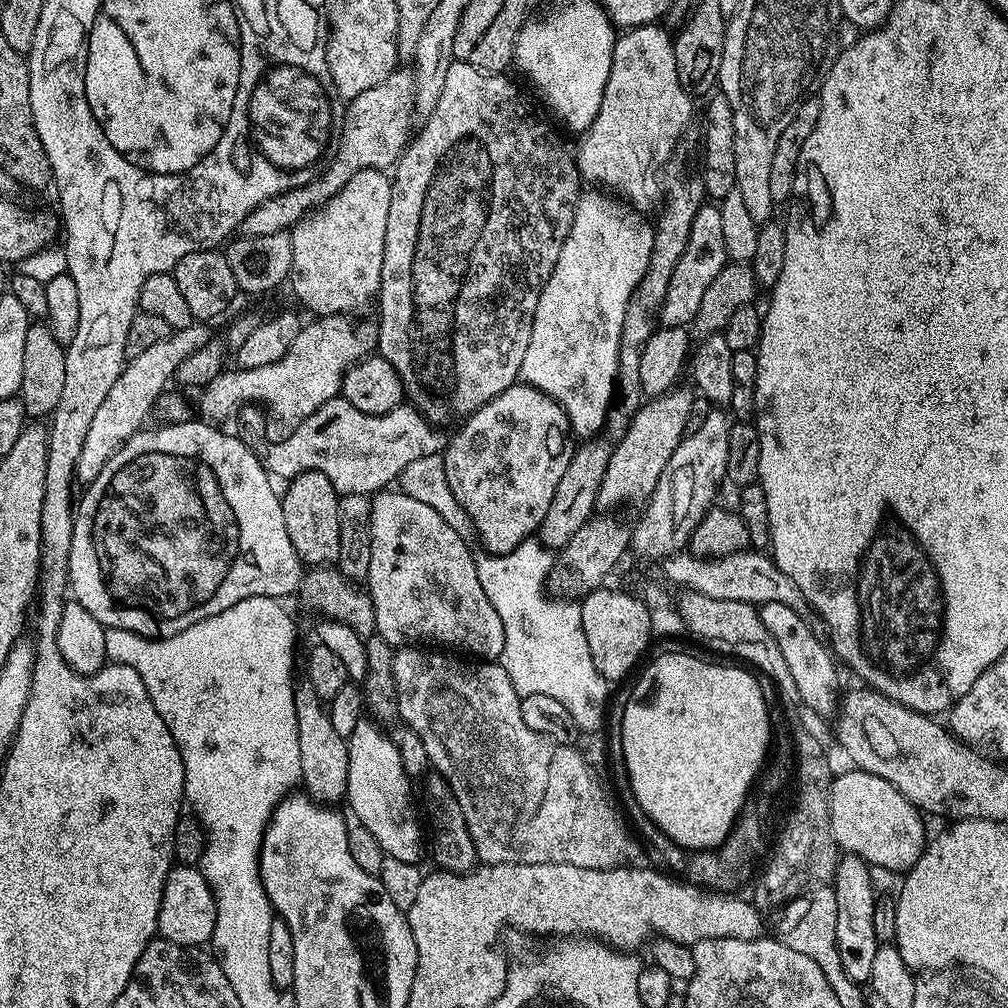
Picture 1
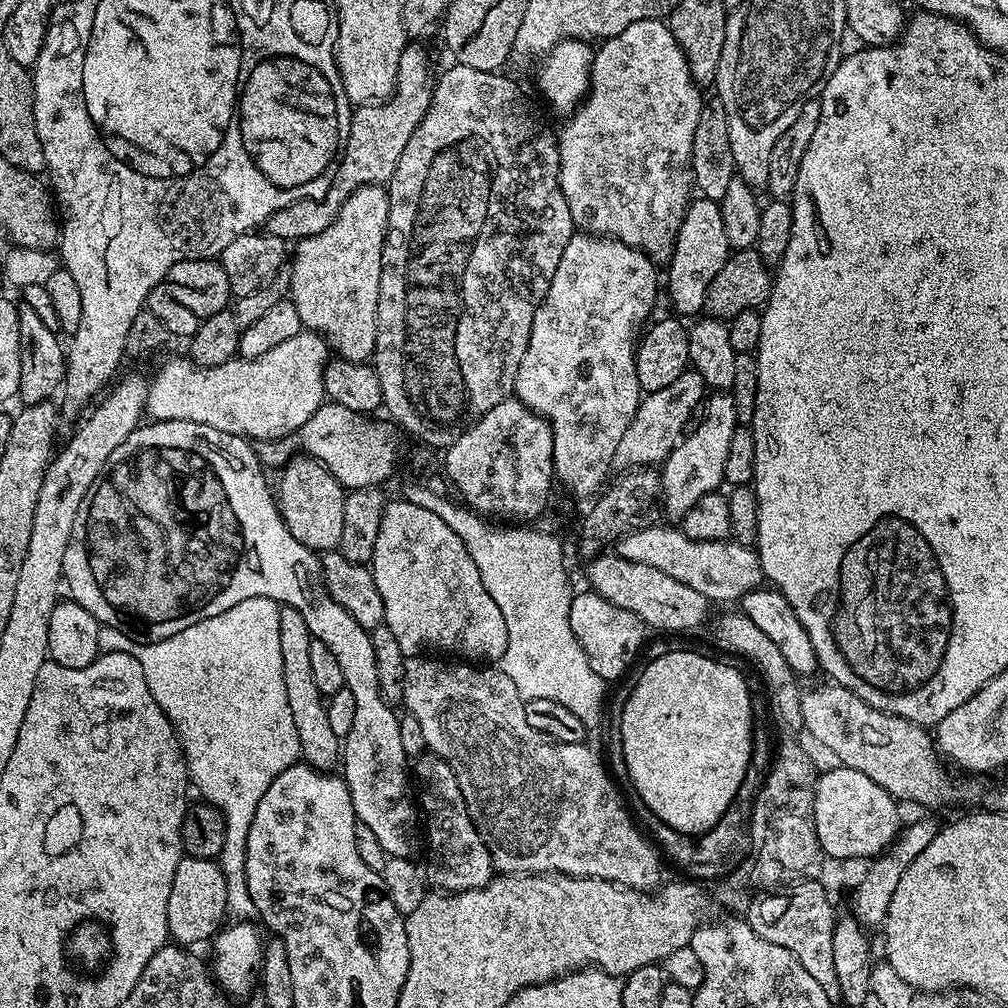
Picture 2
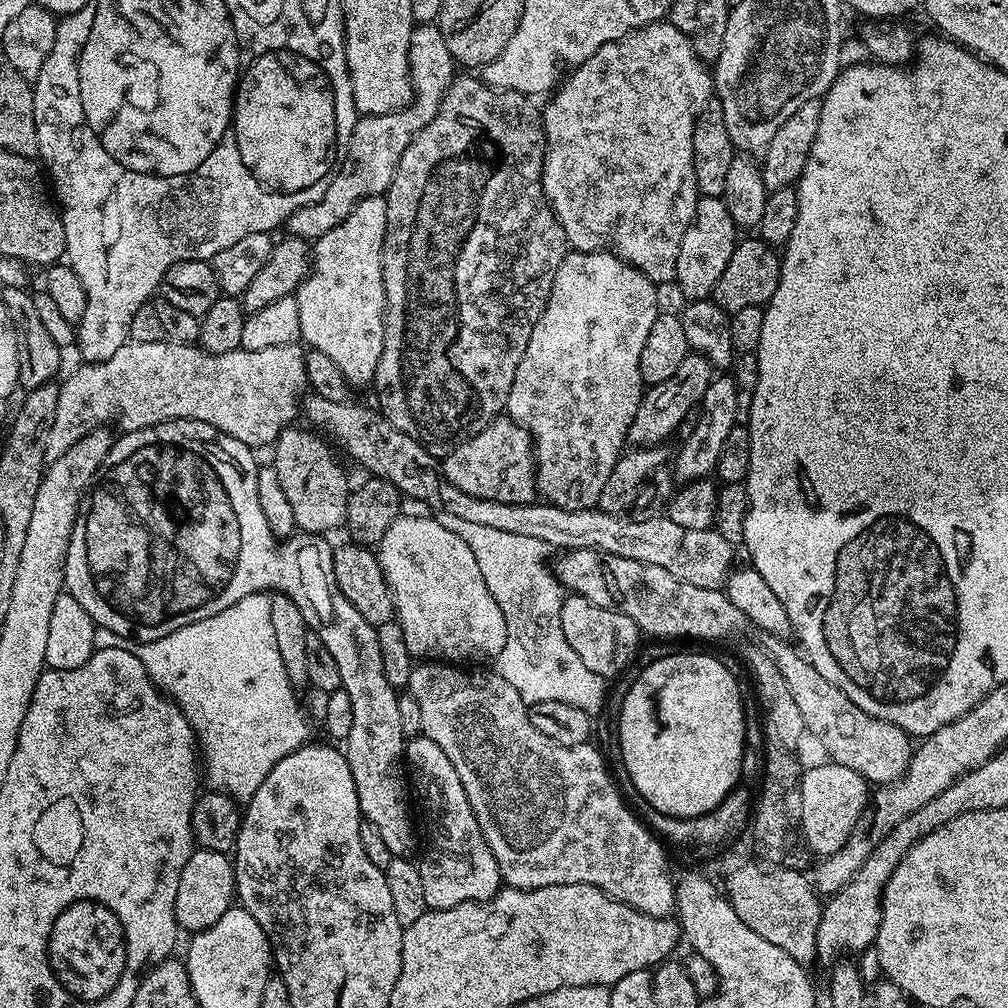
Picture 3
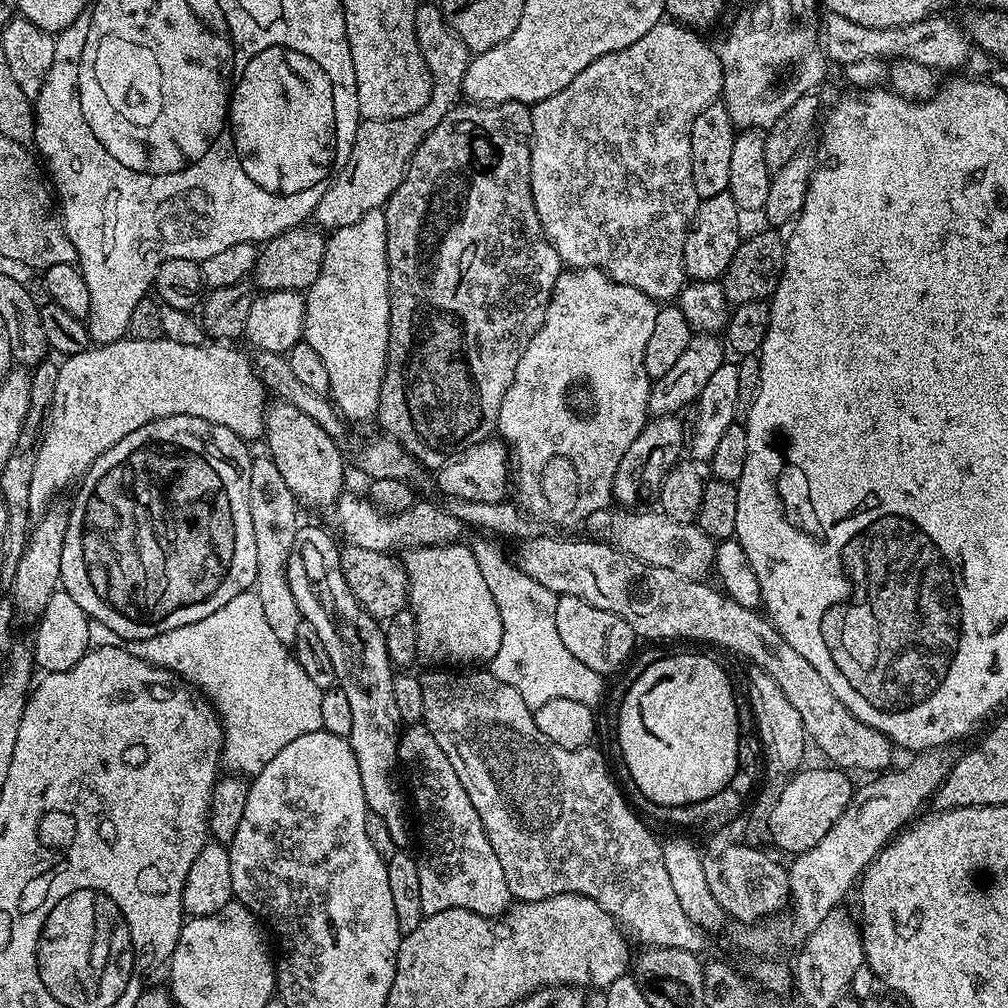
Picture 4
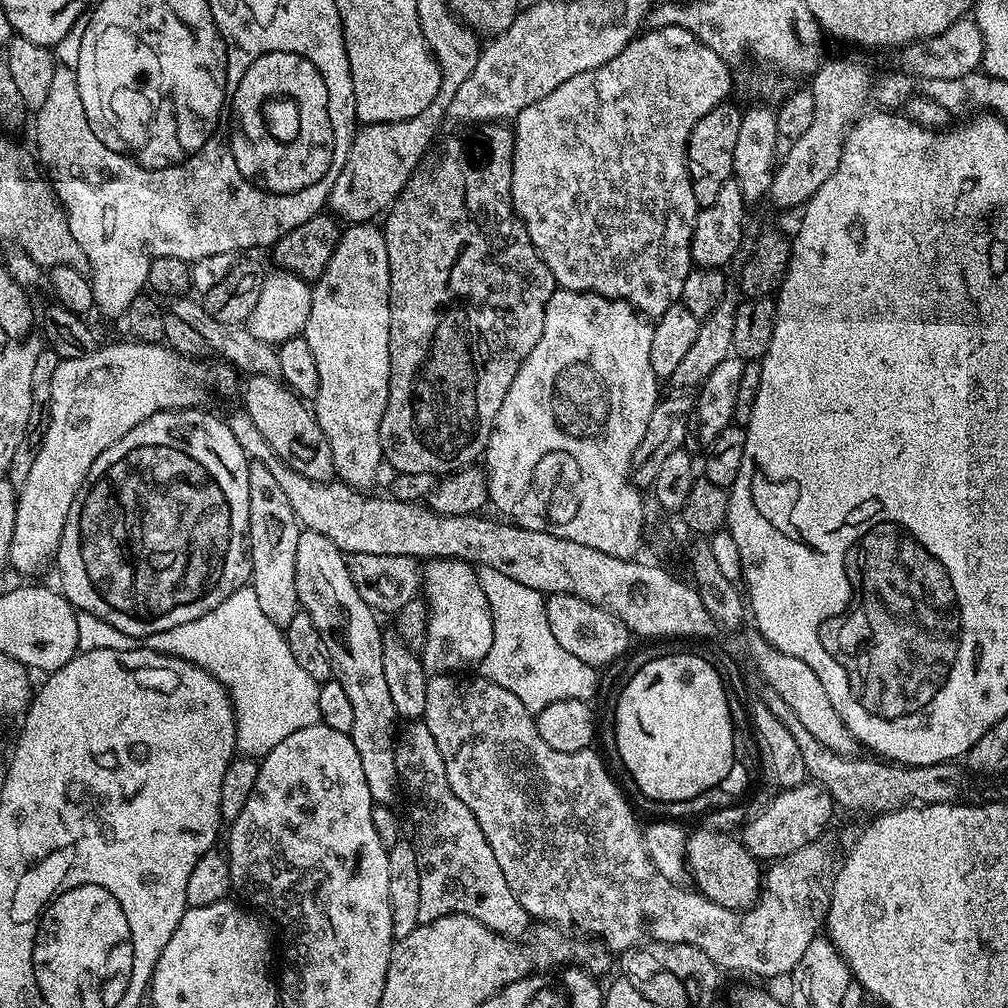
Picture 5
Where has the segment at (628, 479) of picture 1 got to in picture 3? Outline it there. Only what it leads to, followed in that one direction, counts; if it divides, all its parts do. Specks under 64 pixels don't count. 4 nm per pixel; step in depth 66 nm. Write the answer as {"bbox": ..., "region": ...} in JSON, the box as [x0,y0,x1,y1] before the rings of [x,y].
{"bbox":[628,354,714,446],"region":[[[689,354],[674,370],[671,378],[666,382],[651,385],[640,400],[638,414],[634,414],[634,422],[628,431],[628,444],[632,446],[660,446],[664,439],[687,418],[693,415],[694,409],[699,405],[702,394],[706,394],[706,386],[714,378],[714,369],[705,356]]]}

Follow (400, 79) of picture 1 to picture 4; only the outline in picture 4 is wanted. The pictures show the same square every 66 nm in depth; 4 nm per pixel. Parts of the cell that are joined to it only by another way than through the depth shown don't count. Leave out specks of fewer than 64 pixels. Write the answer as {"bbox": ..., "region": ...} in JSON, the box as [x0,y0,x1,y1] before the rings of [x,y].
{"bbox":[311,3,470,230],"region":[[[421,3],[417,7],[416,36],[420,39],[424,64],[432,74],[432,96],[428,99],[428,104],[406,118],[361,119],[360,125],[356,127],[350,158],[346,158],[346,166],[342,166],[342,170],[312,211],[311,219],[315,227],[335,230],[358,222],[362,214],[383,209],[394,190],[398,190],[408,164],[412,161],[412,155],[418,150],[426,134],[430,134],[430,130],[434,130],[434,126],[438,126],[438,122],[442,122],[442,118],[446,118],[448,111],[455,108],[461,99],[470,53],[468,47],[444,21],[444,16],[435,3]]]}

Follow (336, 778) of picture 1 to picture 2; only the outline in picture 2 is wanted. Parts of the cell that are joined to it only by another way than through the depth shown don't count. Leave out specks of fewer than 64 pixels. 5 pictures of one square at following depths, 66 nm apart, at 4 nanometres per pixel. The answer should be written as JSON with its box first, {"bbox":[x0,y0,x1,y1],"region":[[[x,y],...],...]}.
{"bbox":[279,607,342,771],"region":[[[281,607],[279,614],[279,641],[282,647],[283,685],[290,712],[294,716],[294,726],[298,730],[301,759],[320,771],[331,771],[339,763],[342,742],[331,729],[330,718],[326,715],[326,702],[311,671],[309,626],[297,608]]]}

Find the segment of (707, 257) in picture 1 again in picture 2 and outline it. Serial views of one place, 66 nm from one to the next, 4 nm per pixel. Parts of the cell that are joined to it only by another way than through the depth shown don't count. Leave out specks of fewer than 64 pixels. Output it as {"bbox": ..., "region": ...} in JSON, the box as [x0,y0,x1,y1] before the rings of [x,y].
{"bbox":[666,198,730,318],"region":[[[696,198],[689,203],[682,218],[682,226],[672,247],[672,258],[666,265],[668,271],[668,300],[677,317],[696,318],[705,311],[706,290],[718,275],[718,270],[726,266],[730,249],[726,238],[726,225],[722,222],[722,210],[715,200]]]}

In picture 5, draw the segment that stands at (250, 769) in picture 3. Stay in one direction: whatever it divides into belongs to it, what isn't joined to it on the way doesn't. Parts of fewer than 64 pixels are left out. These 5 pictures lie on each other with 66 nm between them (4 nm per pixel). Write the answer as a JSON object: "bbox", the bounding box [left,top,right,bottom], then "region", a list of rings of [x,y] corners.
{"bbox":[77,586,320,758],"region":[[[250,586],[236,588],[230,598],[218,602],[214,610],[202,614],[202,618],[194,618],[194,622],[182,622],[178,626],[170,626],[170,630],[162,630],[158,634],[150,634],[141,637],[121,634],[110,626],[110,622],[102,622],[89,612],[77,611],[78,622],[78,649],[80,652],[89,652],[95,648],[102,650],[134,650],[143,647],[155,652],[165,652],[171,656],[177,656],[197,664],[202,670],[206,670],[220,683],[232,699],[232,709],[236,712],[236,751],[245,757],[262,758],[282,738],[290,738],[294,730],[306,730],[306,726],[314,726],[320,723],[318,714],[318,690],[320,685],[298,662],[294,662],[294,654],[290,654],[290,646],[286,642],[282,629],[266,618],[261,611],[257,595]]]}

